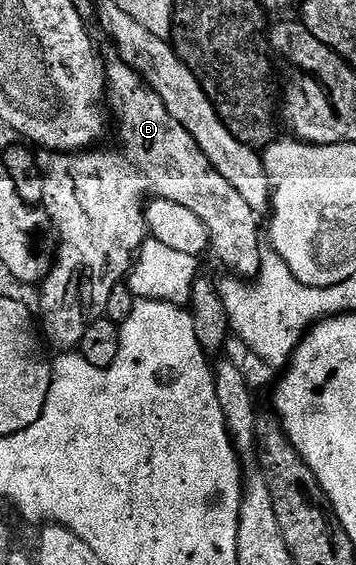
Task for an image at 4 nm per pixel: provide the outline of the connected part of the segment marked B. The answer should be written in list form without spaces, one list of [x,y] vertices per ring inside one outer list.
[[[121,58],[115,59],[115,64],[110,62],[106,66],[106,87],[109,107],[113,115],[115,112],[122,119],[122,152],[83,150],[71,154],[43,151],[38,156],[38,166],[44,178],[42,204],[52,218],[60,241],[54,269],[40,285],[43,312],[40,328],[49,343],[51,340],[56,347],[62,348],[58,350],[77,349],[88,326],[105,317],[108,294],[127,279],[139,248],[148,239],[144,207],[147,198],[171,200],[180,206],[188,206],[188,210],[208,226],[211,241],[215,245],[226,244],[226,264],[234,268],[235,277],[253,278],[262,268],[264,236],[258,233],[259,213],[254,212],[252,206],[244,202],[244,197],[216,171],[212,162],[204,158],[204,150],[200,150],[192,134],[168,114],[168,106],[164,106],[161,98],[146,85],[141,74]]]

